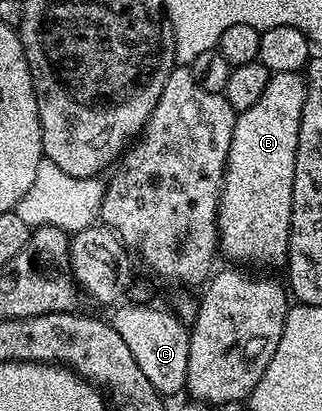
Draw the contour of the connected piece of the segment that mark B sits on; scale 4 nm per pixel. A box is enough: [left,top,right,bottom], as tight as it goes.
[218,71,306,267]

